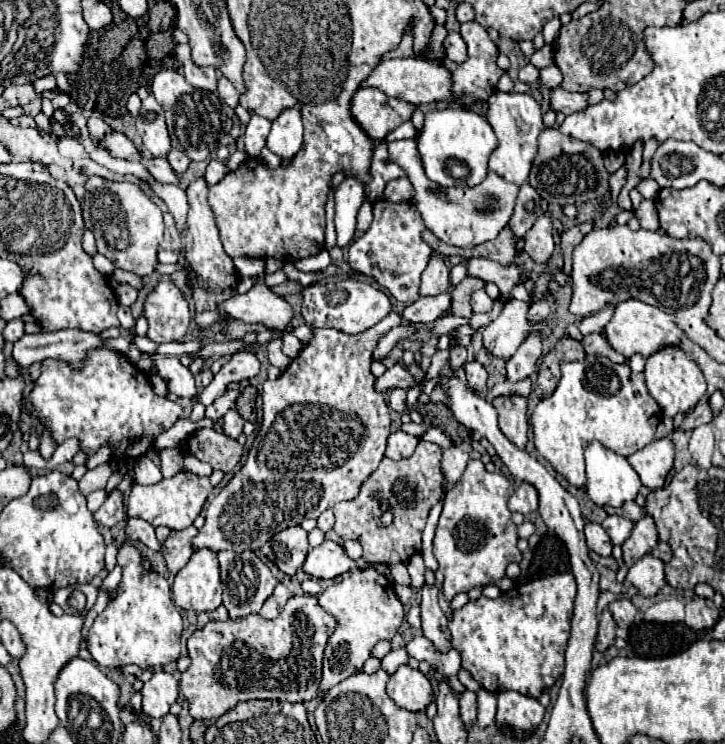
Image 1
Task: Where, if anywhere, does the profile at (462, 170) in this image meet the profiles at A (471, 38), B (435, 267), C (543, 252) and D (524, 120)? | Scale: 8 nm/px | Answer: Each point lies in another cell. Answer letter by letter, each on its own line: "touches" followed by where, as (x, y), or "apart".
A: touches (461, 105)
B: apart
C: apart
D: touches (494, 134)

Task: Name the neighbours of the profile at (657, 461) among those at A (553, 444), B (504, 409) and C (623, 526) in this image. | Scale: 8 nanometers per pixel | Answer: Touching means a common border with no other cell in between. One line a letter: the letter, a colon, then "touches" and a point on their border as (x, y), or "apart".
A: touches (640, 449)
B: apart
C: apart

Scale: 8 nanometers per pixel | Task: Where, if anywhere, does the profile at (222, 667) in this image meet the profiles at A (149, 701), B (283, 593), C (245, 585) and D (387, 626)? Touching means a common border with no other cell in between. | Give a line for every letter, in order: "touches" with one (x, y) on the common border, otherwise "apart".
A: touches (179, 683)
B: touches (286, 601)
C: touches (243, 616)
D: touches (326, 641)

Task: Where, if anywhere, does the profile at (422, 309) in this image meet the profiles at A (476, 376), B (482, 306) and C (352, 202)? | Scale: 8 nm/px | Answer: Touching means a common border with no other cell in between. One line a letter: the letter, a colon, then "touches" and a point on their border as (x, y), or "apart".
A: apart
B: apart
C: apart

